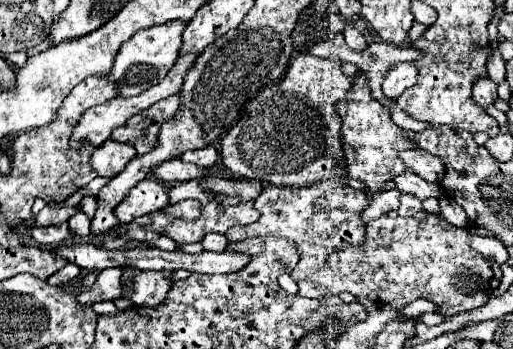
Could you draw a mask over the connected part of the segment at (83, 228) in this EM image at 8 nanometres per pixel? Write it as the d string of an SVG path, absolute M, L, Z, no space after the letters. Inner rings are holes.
M79 211L77 215L73 215L71 219L69 219L69 229L71 229L71 233L73 235L77 235L77 237L87 237L89 235L89 217L83 213L83 211Z

